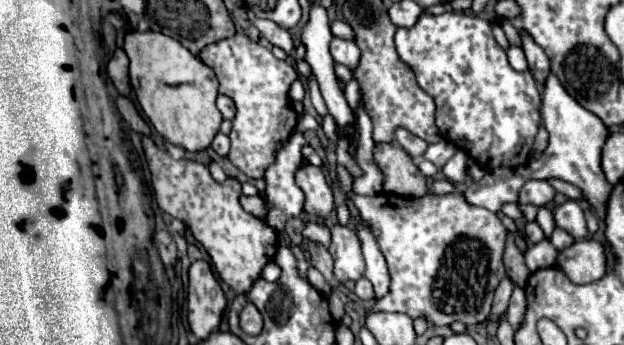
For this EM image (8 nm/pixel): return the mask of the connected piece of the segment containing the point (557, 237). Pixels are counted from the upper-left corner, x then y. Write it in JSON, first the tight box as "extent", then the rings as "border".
{"extent":[551,228,575,250],"border":[[[555,228],[555,232],[551,234],[551,244],[557,248],[557,250],[565,250],[565,248],[569,248],[571,244],[573,244],[575,240],[563,230],[563,228]]]}

